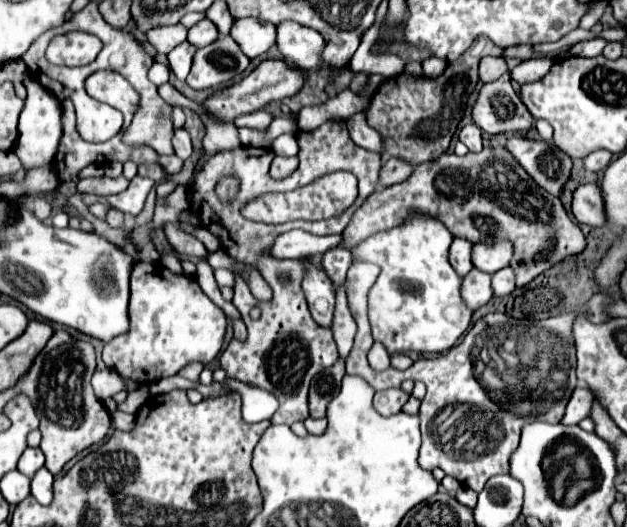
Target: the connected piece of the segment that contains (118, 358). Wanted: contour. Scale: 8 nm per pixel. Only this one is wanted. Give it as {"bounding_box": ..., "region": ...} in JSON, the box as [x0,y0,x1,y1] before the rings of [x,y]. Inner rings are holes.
{"bounding_box":[103,263,227,383],"region":[[[135,263],[131,271],[131,299],[129,299],[129,335],[119,335],[103,349],[103,361],[109,369],[115,369],[121,377],[135,379],[137,383],[153,383],[163,377],[177,375],[179,369],[197,361],[211,363],[219,353],[227,329],[225,313],[201,291],[199,283],[189,275],[177,275],[157,263]]]}

